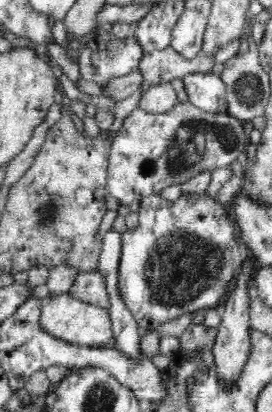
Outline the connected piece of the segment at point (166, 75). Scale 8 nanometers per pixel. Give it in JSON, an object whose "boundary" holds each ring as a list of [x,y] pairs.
{"boundary":[[[173,48],[154,50],[140,63],[140,69],[150,86],[161,86],[173,79],[183,79],[188,73],[215,71],[216,57],[200,50],[196,57],[187,59]]]}

